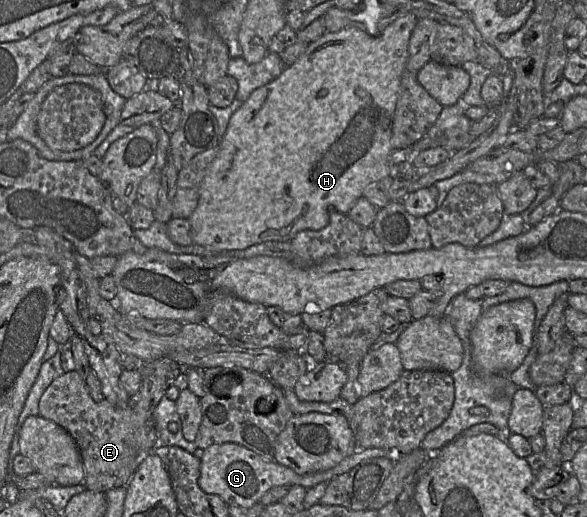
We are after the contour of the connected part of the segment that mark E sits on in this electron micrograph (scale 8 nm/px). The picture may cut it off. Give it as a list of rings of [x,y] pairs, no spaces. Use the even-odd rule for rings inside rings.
[[[76,371],[63,373],[53,380],[47,387],[39,400],[39,415],[51,420],[63,427],[77,443],[84,466],[84,485],[93,491],[106,492],[117,487],[126,487],[139,464],[152,453],[152,450],[159,444],[159,436],[152,423],[144,426],[134,426],[132,424],[132,408],[120,408],[112,405],[106,399],[95,402],[90,394],[86,382],[82,375]]]

